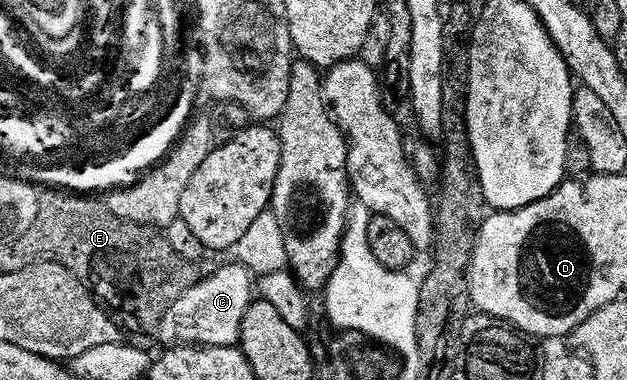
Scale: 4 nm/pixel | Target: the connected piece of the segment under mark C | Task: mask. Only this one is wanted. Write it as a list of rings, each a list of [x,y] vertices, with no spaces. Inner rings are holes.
[[[246,263],[227,264],[212,276],[198,281],[191,291],[175,305],[175,332],[182,343],[200,348],[234,348],[243,339],[243,323],[253,303],[257,280]]]

